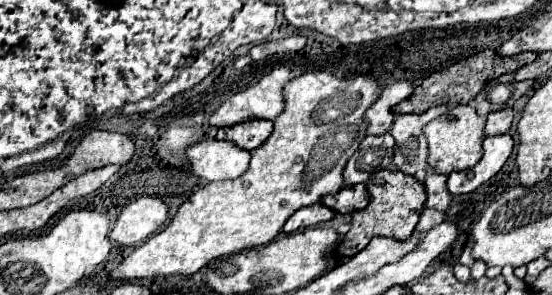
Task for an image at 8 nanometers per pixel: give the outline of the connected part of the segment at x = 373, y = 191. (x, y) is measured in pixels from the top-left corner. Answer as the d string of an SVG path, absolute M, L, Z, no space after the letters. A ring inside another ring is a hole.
M389 169L377 171L375 175L371 175L371 179L367 181L365 187L371 197L369 205L361 211L353 211L351 229L337 247L339 255L359 253L369 243L369 239L377 237L377 235L393 237L399 241L407 239L419 221L419 215L423 211L423 203L427 197L423 191L423 183L419 183L413 175L405 175L403 171L389 171Z

